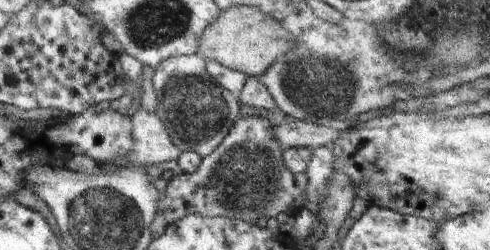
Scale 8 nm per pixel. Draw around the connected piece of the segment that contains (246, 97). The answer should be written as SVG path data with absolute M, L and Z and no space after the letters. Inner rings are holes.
M257 77L247 78L247 81L240 91L240 98L238 98L238 100L246 107L254 107L258 110L274 112L273 116L275 117L275 121L272 122L274 125L287 123L290 120L290 116L279 110L272 95Z

